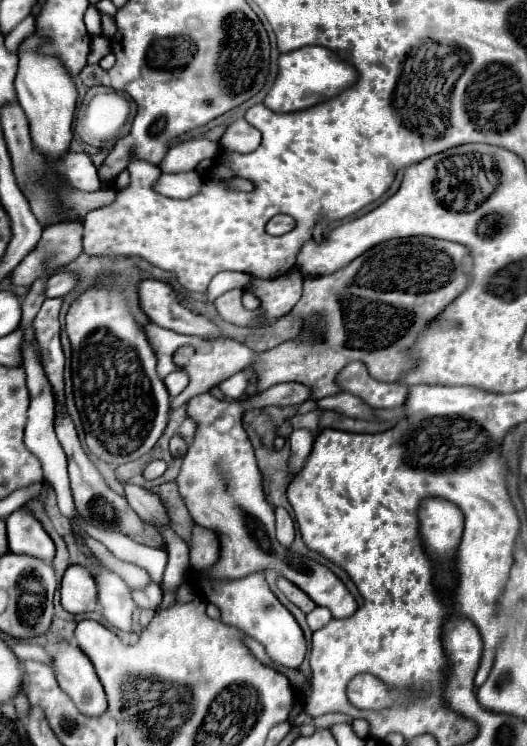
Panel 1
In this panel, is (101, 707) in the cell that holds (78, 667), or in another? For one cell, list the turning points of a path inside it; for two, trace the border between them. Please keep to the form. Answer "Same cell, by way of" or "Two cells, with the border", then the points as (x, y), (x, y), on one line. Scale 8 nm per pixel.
Same cell, by way of (94, 687)

